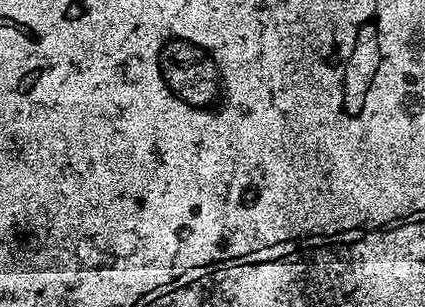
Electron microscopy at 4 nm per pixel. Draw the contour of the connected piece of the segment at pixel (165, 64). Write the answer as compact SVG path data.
M168 33L168 37L163 37L156 44L154 60L156 77L172 101L180 101L180 105L185 105L191 113L224 113L228 105L228 85L224 85L220 61L216 61L216 53L212 53L208 45L200 45L200 41L192 41L188 37L179 37L177 33Z

